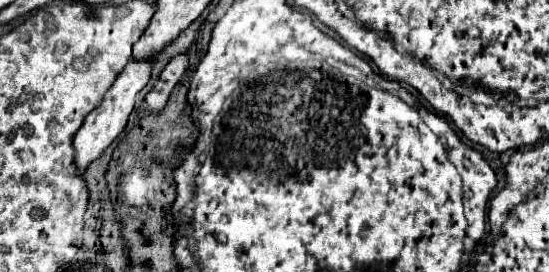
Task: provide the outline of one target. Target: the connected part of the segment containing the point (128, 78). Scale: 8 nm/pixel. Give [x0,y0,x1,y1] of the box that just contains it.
[73,59,151,173]

